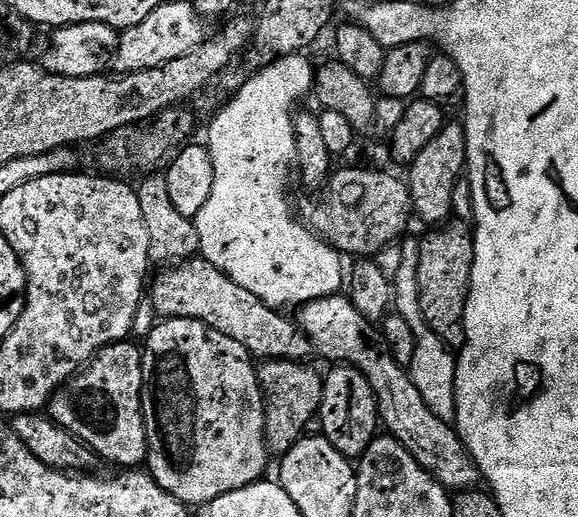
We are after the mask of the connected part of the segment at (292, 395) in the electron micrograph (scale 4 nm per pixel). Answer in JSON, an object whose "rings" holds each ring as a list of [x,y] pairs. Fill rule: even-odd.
{"rings":[[[263,361],[257,367],[258,383],[262,389],[262,403],[266,406],[264,432],[266,433],[266,449],[271,455],[281,456],[289,452],[304,436],[304,423],[312,420],[322,408],[322,379],[321,373],[310,367],[306,362],[271,362]]]}

